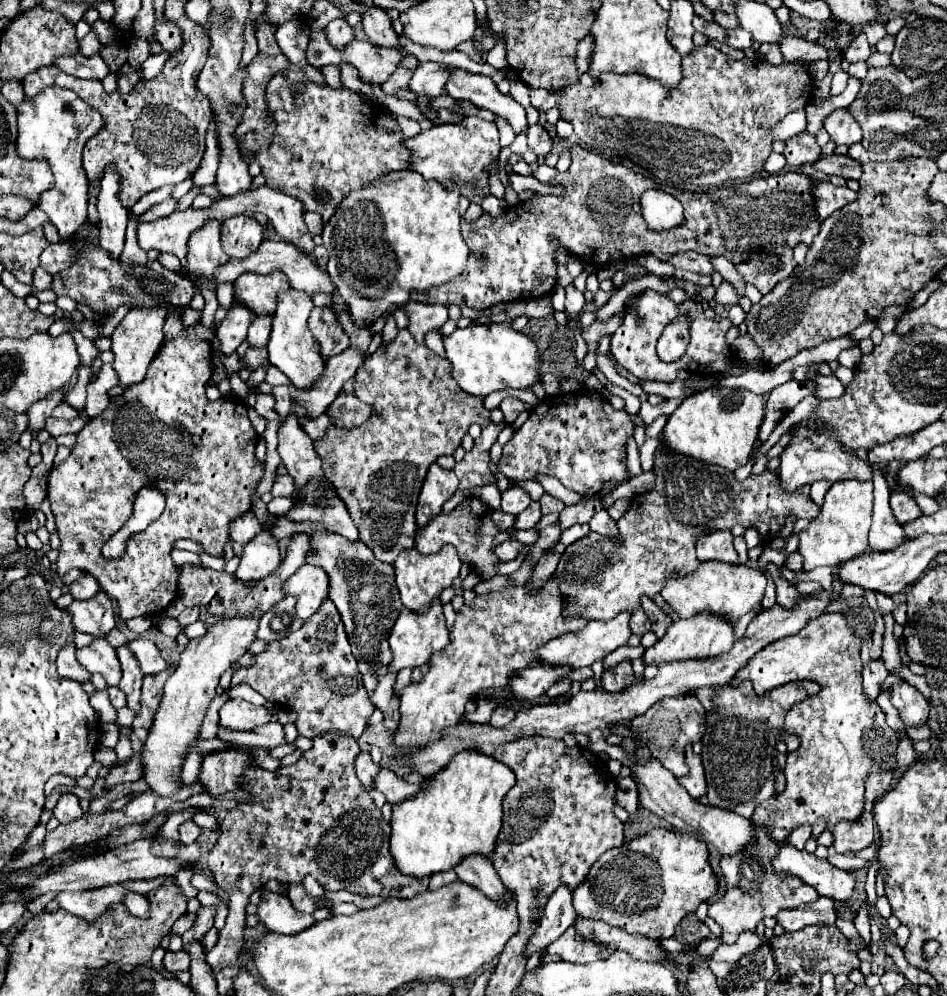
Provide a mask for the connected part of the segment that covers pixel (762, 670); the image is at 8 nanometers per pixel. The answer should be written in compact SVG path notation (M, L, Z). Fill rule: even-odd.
M821 614L819 618L807 622L807 626L799 634L793 634L791 638L783 638L779 642L771 642L771 646L759 650L759 654L755 654L755 658L751 658L751 662L747 662L747 666L743 666L739 674L735 674L735 678L729 682L729 686L739 686L741 682L749 680L757 695L763 695L776 686L795 680L815 680L817 684L821 684L821 692L817 696L799 702L787 714L785 732L797 734L801 738L801 746L795 752L787 754L787 766L783 770L787 780L785 790L761 802L751 816L751 822L755 822L757 828L763 828L775 840L787 840L793 828L799 828L803 824L813 826L817 820L823 820L829 832L833 832L841 820L859 820L865 804L865 778L869 774L883 774L889 770L895 772L899 768L895 758L897 734L887 726L881 706L871 702L863 692L859 648L861 642L847 626L843 614Z

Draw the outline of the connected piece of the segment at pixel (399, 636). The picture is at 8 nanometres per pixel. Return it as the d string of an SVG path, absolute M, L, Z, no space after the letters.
M433 600L435 604L429 608L427 614L415 614L407 608L399 612L399 618L391 630L389 636L389 646L393 652L393 662L389 664L391 672L399 672L401 668L417 668L421 664L427 664L431 660L431 654L435 650L443 650L449 642L449 632L445 626L445 616L443 616L443 606L439 600Z

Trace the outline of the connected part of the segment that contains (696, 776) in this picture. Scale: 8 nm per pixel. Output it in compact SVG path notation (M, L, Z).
M693 750L687 752L687 762L689 762L689 774L679 778L679 784L693 796L693 798L701 798L705 794L705 774L703 774L703 764L701 764L701 756L695 754Z

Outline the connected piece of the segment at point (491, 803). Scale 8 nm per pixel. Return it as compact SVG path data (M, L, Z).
M465 750L451 758L451 762L433 776L433 780L413 798L393 806L391 818L391 854L397 870L411 878L425 878L437 872L453 870L465 856L479 854L489 858L495 852L495 842L503 824L503 796L515 786L515 774L491 756L479 750Z

